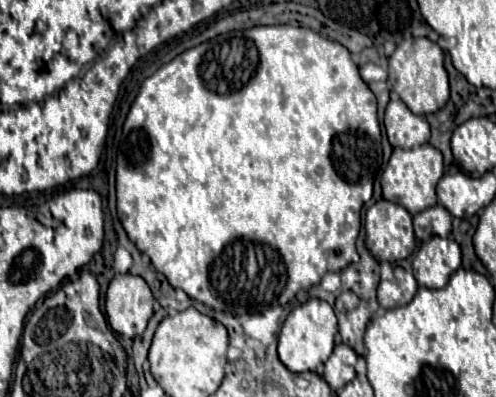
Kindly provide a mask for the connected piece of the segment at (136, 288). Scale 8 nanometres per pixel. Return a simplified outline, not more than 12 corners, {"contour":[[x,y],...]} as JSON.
{"contour":[[117,273],[105,293],[119,335],[141,335],[153,315],[143,277]]}

